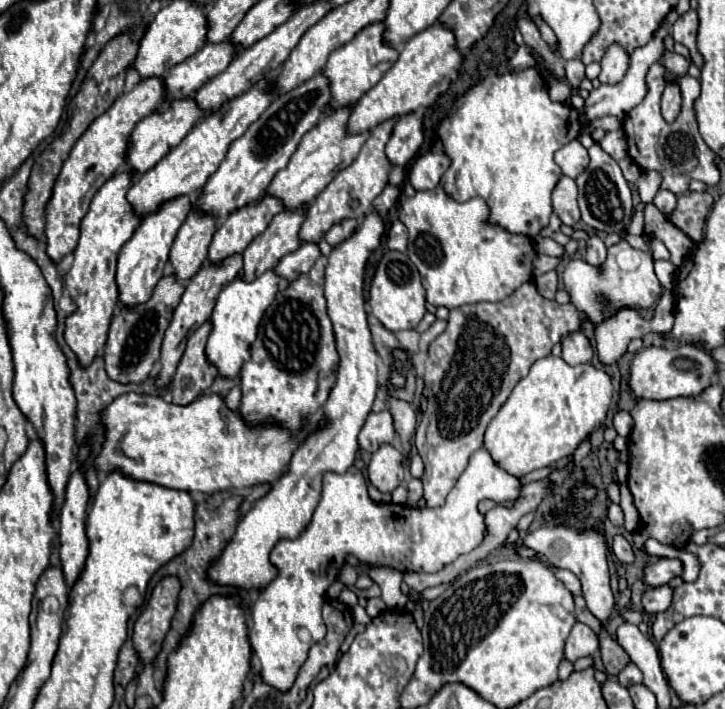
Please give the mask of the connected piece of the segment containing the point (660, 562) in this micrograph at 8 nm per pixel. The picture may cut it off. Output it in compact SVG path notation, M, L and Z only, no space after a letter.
M658 558L658 560L652 560L652 562L644 568L642 582L644 582L644 586L658 588L658 586L668 584L674 576L680 576L680 574L682 574L682 564L680 564L678 560Z

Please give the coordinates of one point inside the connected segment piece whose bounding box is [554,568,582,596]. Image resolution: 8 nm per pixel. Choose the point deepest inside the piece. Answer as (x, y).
(566, 576)

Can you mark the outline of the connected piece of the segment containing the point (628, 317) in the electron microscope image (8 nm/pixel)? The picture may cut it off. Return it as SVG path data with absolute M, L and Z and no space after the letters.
M620 310L612 320L596 326L596 350L604 364L620 360L626 346L634 338L642 338L650 332L650 322L642 320L638 310Z

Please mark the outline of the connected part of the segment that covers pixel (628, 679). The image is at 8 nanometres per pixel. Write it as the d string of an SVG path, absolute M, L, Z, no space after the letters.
M628 664L620 674L618 674L618 682L622 684L622 686L634 686L634 684L642 684L642 674L640 674L640 670L638 670L638 666L636 664Z

